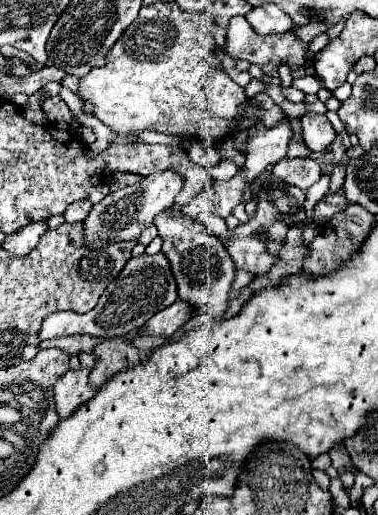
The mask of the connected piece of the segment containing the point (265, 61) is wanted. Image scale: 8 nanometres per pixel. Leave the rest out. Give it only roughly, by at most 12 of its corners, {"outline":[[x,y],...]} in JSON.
{"outline":[[245,16],[231,18],[225,50],[271,76],[281,66],[313,64],[293,30],[255,34]]}

